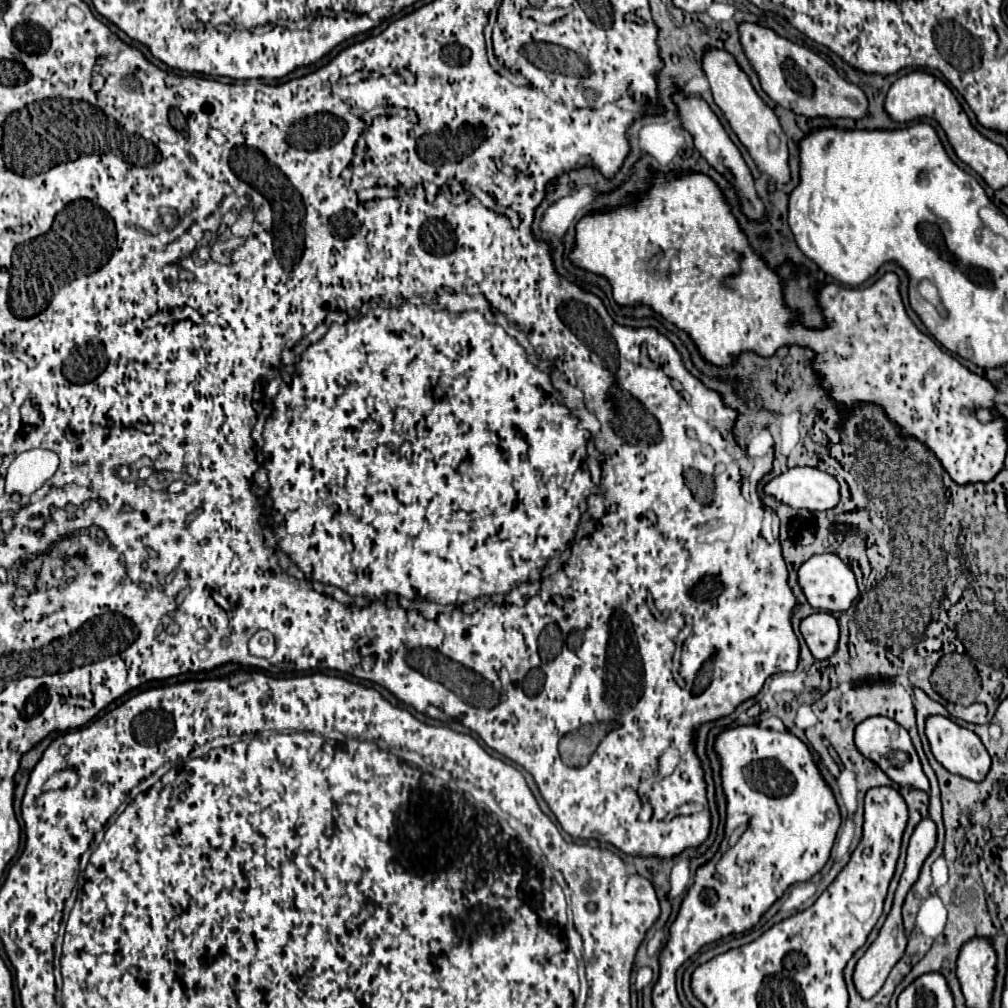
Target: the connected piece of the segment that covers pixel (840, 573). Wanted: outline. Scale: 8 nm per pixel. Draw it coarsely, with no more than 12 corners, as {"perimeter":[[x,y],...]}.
{"perimeter":[[836,554],[812,556],[798,576],[808,602],[846,612],[860,594]]}

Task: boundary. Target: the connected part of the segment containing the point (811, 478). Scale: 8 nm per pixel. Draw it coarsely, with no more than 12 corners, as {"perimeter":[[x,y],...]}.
{"perimeter":[[790,468],[766,492],[804,510],[830,510],[840,484],[818,468]]}

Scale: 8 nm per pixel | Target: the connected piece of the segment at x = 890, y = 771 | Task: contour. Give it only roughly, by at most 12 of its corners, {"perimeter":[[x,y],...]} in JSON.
{"perimeter":[[886,716],[856,726],[858,750],[896,784],[930,792],[906,728]]}

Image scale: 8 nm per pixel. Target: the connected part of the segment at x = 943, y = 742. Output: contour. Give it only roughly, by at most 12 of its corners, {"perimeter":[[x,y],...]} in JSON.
{"perimeter":[[930,716],[926,736],[948,772],[980,782],[992,760],[974,732]]}

